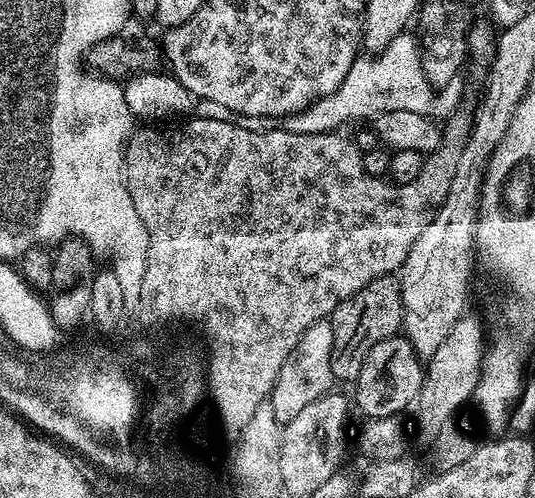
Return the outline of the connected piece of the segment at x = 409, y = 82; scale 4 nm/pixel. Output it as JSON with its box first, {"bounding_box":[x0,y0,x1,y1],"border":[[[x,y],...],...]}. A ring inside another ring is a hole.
{"bounding_box":[275,32,429,133],"border":[[[408,32],[397,35],[375,56],[360,54],[332,94],[314,100],[300,112],[275,116],[276,129],[290,133],[324,133],[339,129],[342,122],[360,118],[370,120],[380,113],[399,110],[426,116],[426,86],[429,82],[422,73],[419,39],[410,35]]]}

